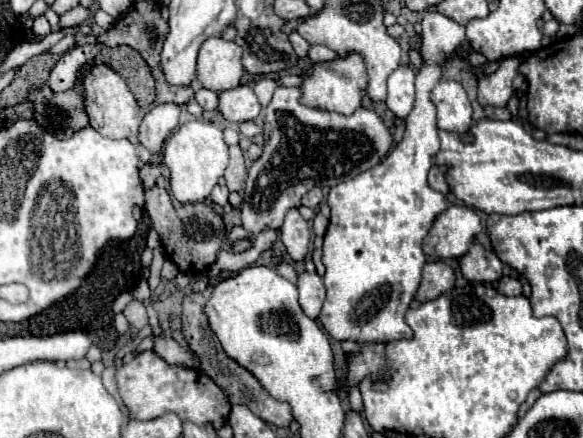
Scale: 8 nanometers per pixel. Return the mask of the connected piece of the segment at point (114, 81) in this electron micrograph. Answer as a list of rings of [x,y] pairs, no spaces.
[[[96,64],[84,76],[84,90],[86,90],[86,112],[88,112],[88,118],[94,130],[114,140],[124,138],[124,140],[130,140],[132,144],[138,144],[136,132],[138,132],[138,124],[142,122],[146,110],[136,104],[124,80],[108,66]]]

